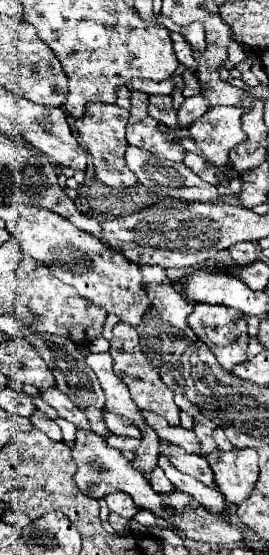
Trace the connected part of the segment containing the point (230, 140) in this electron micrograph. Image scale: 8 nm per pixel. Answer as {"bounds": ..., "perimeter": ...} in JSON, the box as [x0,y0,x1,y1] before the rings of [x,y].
{"bounds":[189,107,247,185],"perimeter":[[[213,107],[211,121],[199,119],[191,123],[189,135],[201,149],[207,163],[219,169],[219,185],[229,185],[229,149],[245,141],[247,135],[241,129],[241,111],[237,107]]]}

